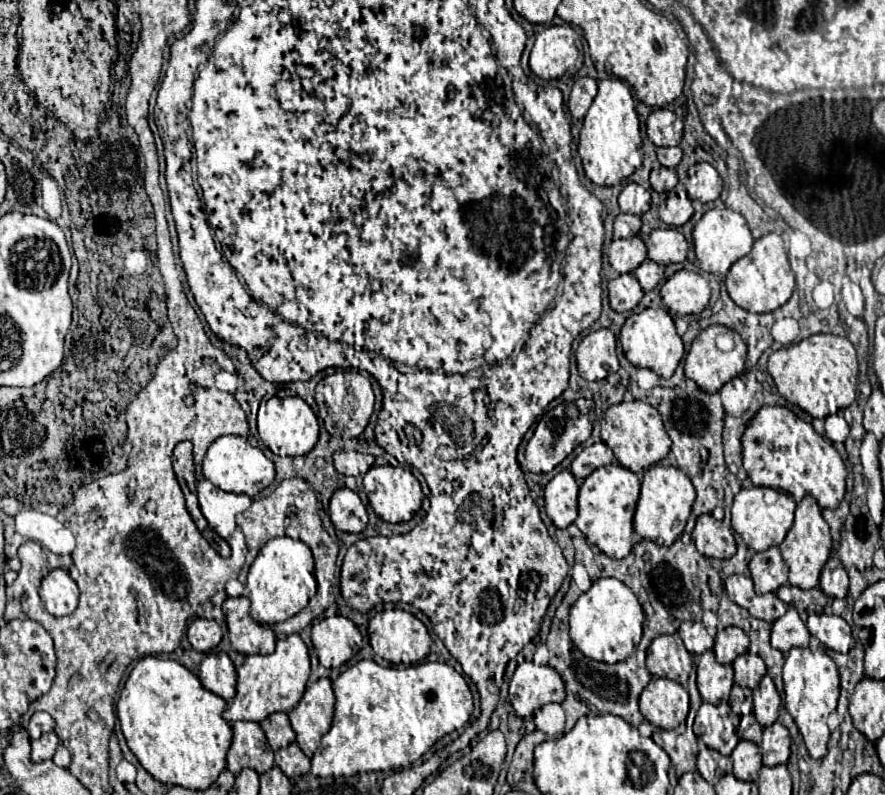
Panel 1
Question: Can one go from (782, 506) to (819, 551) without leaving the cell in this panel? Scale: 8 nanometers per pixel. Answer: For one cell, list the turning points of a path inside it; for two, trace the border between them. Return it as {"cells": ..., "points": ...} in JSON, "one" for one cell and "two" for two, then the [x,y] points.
{"cells":"two","points":[[779,546],[783,543],[787,533],[793,526],[796,504]]}

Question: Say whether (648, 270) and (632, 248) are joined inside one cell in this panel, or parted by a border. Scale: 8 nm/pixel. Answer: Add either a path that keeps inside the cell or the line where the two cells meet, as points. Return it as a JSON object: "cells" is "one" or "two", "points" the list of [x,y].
{"cells":"two","points":[[634,272],[648,258]]}

